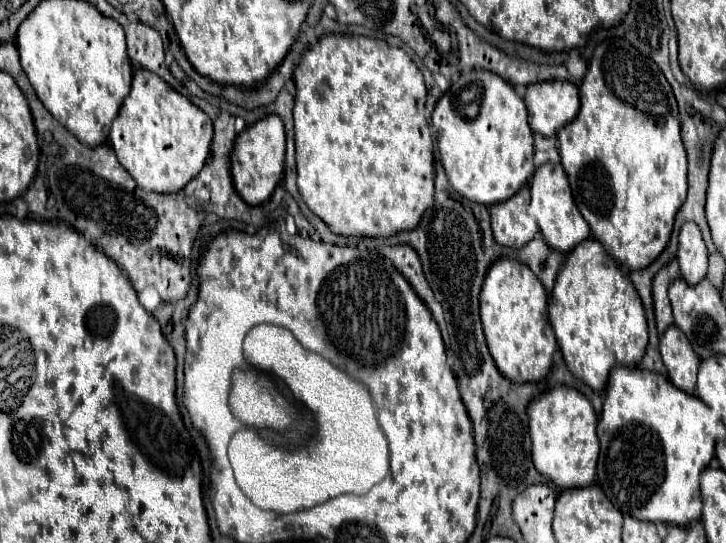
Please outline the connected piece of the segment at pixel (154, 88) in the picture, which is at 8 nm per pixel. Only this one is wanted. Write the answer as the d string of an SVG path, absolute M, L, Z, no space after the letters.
M131 65L129 96L113 120L105 142L111 143L119 162L135 178L137 186L165 194L179 192L205 166L213 124L205 112L165 84L163 78L145 68L132 70Z

